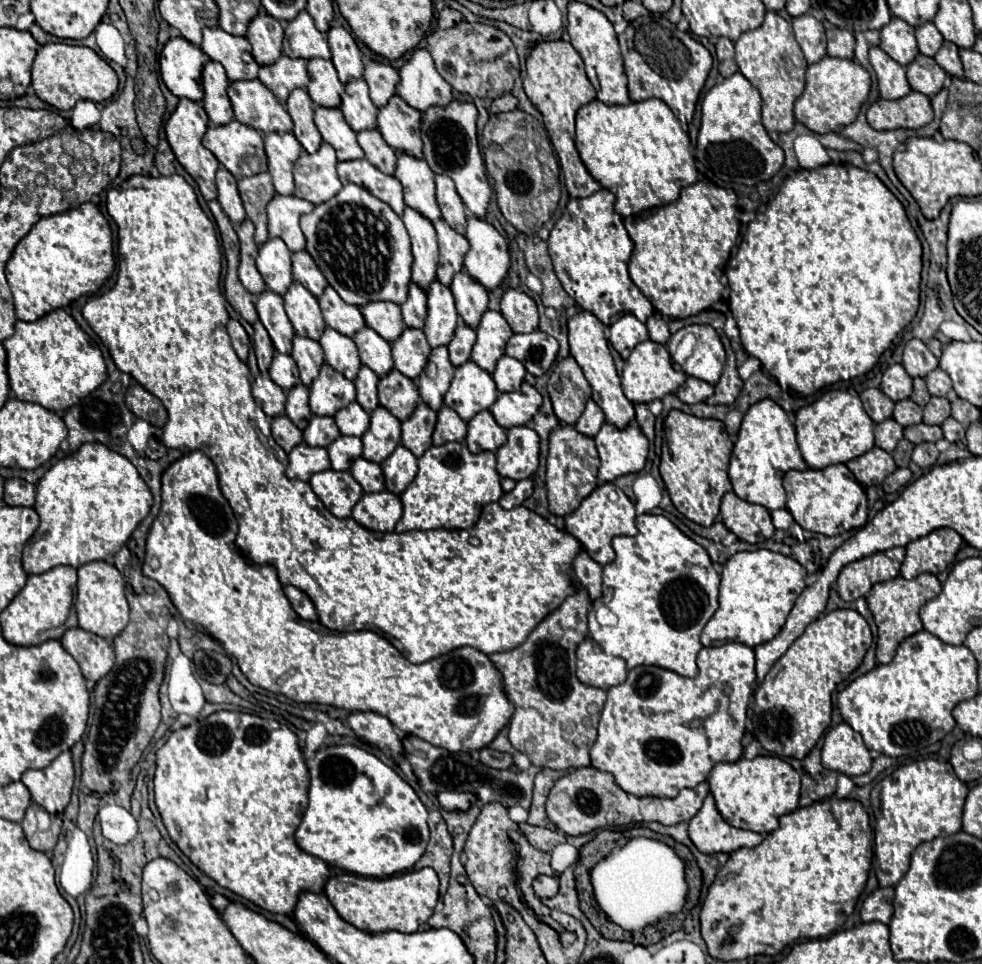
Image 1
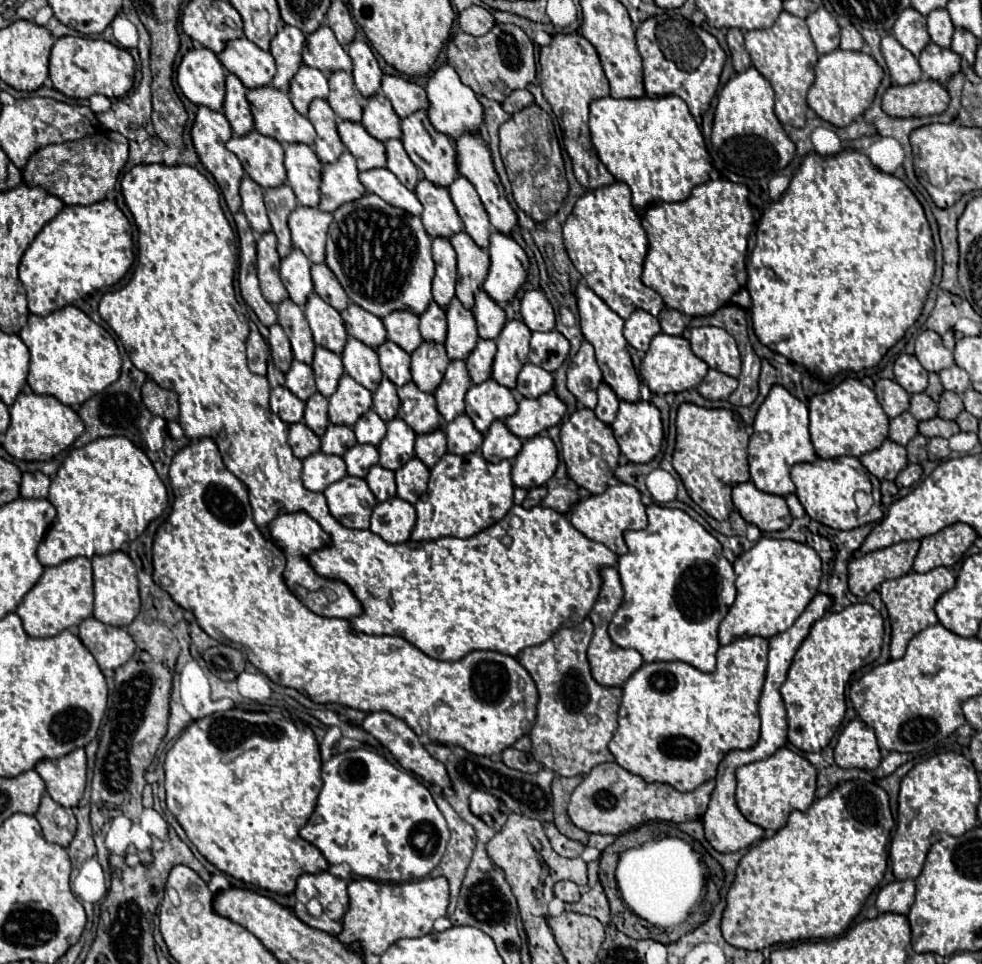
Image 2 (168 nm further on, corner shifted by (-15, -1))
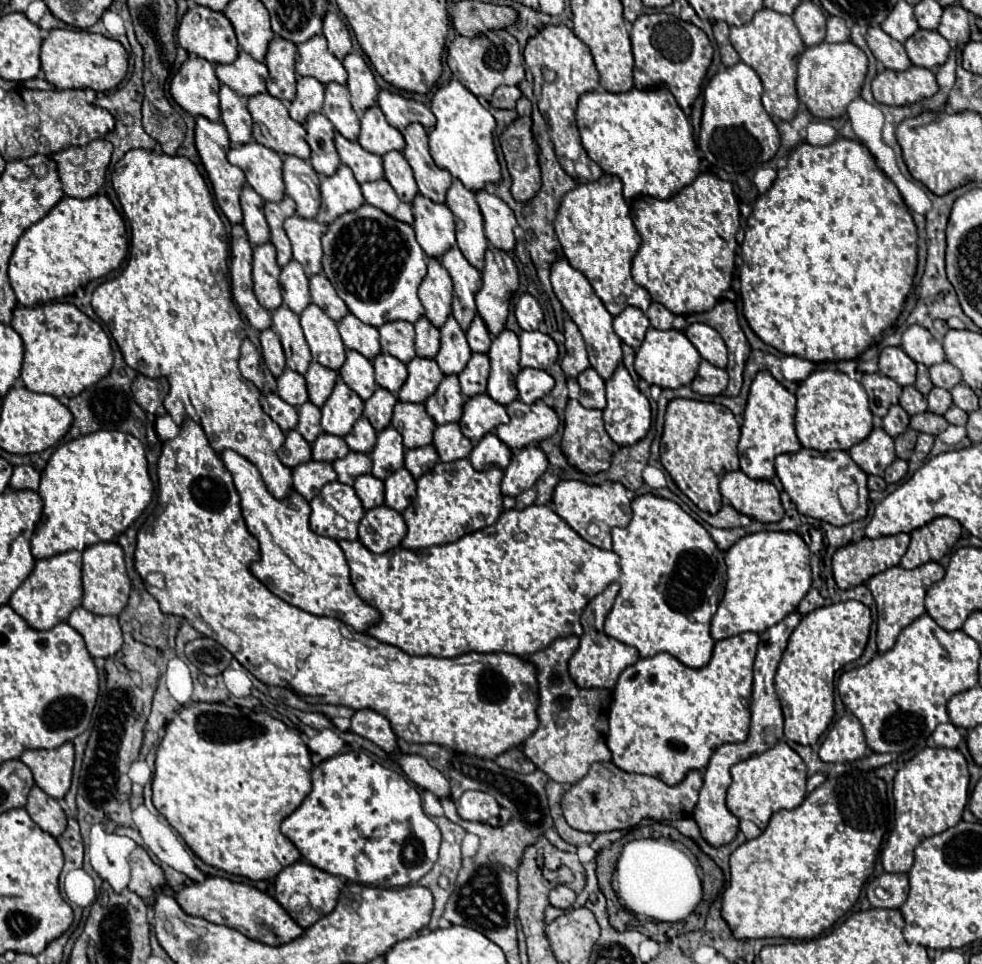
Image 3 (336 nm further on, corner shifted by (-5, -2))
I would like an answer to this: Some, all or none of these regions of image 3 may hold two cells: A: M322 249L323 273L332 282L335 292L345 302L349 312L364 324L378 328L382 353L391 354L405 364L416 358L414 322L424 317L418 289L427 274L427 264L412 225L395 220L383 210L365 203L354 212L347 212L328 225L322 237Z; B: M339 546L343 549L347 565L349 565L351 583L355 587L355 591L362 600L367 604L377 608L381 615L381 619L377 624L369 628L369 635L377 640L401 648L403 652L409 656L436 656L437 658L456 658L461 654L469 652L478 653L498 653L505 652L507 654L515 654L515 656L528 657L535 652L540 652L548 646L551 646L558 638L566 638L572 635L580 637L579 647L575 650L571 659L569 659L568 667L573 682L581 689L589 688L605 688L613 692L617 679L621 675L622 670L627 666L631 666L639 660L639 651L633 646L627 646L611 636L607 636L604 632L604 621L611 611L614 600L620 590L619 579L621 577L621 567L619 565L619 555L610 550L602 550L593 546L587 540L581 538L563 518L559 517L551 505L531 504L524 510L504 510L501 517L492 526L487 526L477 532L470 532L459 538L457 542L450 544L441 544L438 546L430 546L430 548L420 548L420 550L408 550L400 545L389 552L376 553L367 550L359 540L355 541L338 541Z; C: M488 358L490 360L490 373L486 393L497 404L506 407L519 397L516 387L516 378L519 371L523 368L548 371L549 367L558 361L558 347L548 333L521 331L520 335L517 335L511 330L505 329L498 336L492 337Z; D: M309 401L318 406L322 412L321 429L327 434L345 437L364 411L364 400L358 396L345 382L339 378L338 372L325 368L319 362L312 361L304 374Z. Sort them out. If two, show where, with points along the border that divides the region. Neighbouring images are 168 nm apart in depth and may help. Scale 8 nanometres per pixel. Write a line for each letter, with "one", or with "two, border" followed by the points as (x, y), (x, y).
A: two, border (413, 323), (403, 319), (395, 319), (387, 321), (378, 329)
B: two, border (617, 583), (609, 583), (583, 608), (579, 618), (579, 623), (583, 630), (581, 636)
C: two, border (518, 335), (519, 364), (522, 368)
D: two, border (339, 378), (331, 393), (321, 408)

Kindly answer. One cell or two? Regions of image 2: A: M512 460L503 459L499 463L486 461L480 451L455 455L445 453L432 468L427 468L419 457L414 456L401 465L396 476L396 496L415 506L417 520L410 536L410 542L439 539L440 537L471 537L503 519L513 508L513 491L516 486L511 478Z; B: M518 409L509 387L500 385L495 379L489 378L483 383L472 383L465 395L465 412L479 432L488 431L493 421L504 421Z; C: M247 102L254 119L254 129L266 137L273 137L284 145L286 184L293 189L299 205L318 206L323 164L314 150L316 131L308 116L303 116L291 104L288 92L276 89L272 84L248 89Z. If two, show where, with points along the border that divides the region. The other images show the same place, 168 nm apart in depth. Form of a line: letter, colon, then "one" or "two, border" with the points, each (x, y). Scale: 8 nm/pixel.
A: two, border (430, 468), (426, 488), (414, 504)
B: one
C: two, border (284, 145), (289, 142), (305, 142), (313, 146)

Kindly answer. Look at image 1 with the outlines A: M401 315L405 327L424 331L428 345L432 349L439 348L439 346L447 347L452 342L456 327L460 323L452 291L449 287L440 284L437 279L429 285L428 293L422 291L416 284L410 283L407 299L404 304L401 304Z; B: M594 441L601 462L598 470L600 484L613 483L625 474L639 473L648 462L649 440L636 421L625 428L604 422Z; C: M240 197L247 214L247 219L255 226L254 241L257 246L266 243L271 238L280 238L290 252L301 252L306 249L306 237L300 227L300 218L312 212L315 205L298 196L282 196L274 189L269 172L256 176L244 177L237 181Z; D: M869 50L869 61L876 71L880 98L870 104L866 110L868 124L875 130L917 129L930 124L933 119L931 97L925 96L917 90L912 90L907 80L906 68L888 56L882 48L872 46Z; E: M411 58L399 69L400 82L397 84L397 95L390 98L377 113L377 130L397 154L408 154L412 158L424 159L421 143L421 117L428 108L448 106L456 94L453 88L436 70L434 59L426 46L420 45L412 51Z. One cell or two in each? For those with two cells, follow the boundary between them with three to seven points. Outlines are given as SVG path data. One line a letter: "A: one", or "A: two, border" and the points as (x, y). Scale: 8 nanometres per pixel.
A: two, border (427, 293), (425, 297), (426, 315), (422, 328)
B: one
C: two, border (276, 192), (265, 208), (269, 236)
D: two, border (911, 89), (906, 95), (896, 99), (880, 97)
E: two, border (396, 95), (399, 95), (421, 113)

